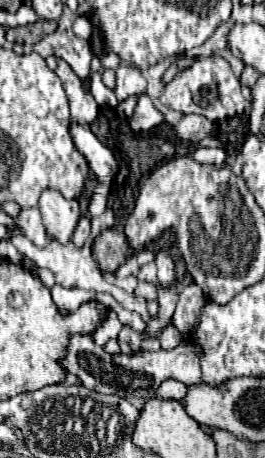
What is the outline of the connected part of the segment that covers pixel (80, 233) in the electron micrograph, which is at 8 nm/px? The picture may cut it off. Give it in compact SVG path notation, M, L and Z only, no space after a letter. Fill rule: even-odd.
M81 217L71 241L73 241L73 243L77 243L77 247L81 247L81 245L85 243L85 239L87 239L89 231L91 231L91 219L89 219L89 217Z

